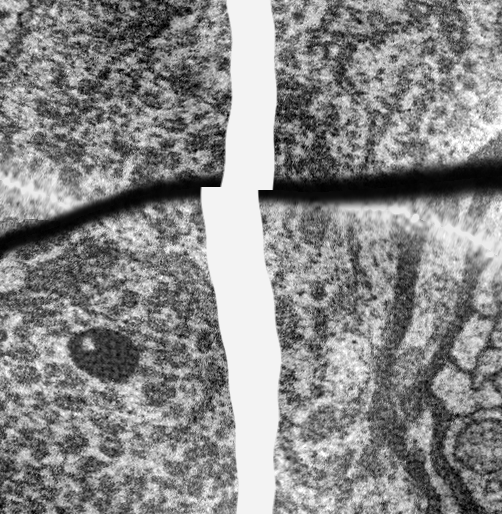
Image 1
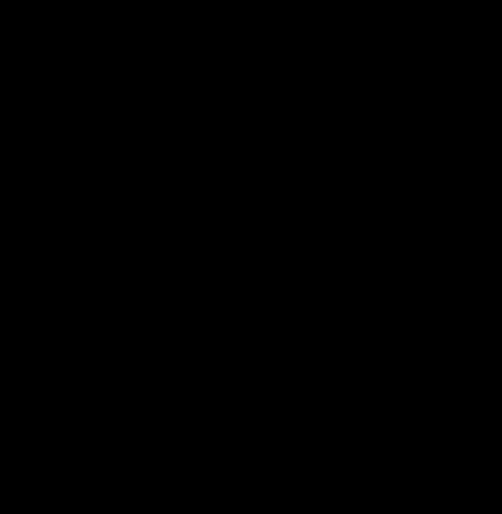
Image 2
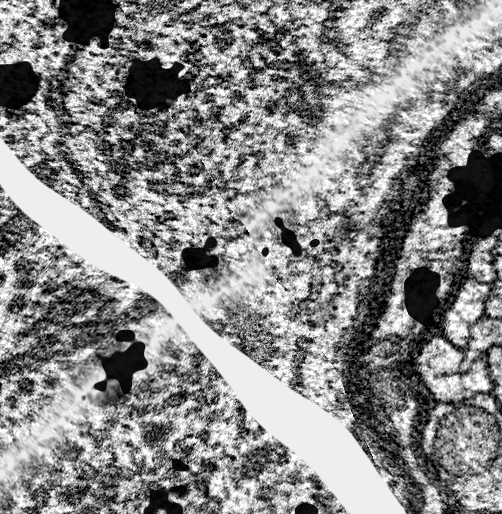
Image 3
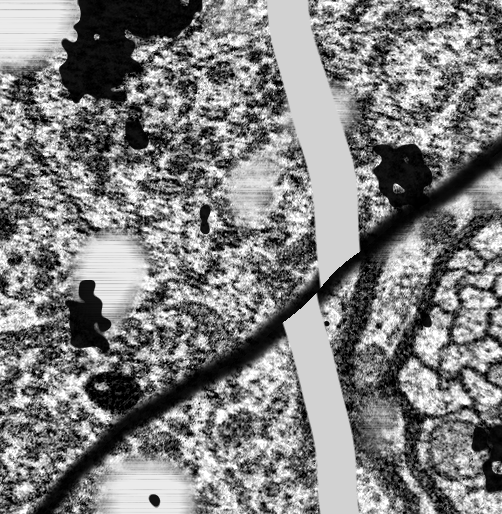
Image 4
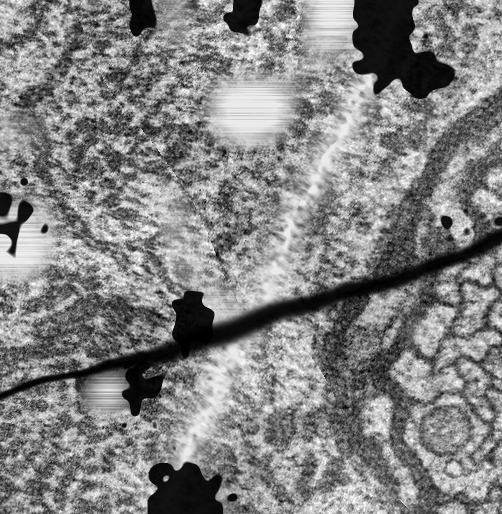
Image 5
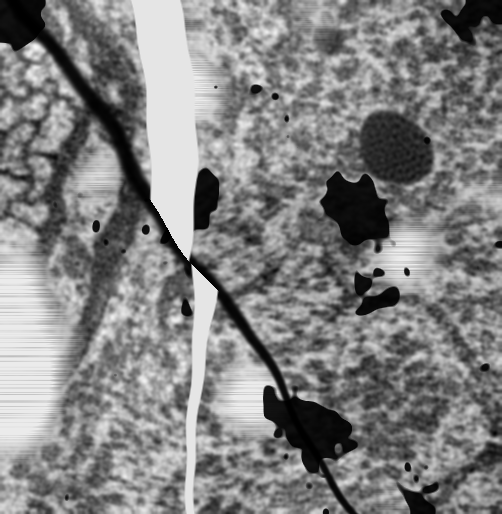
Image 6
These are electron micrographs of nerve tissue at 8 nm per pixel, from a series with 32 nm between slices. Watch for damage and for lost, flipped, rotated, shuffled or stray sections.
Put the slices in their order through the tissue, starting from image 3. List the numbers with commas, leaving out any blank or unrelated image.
3, 4, 1, 5, 6

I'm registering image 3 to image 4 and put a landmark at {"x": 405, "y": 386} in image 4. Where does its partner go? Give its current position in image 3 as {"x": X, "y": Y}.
{"x": 423, "y": 369}

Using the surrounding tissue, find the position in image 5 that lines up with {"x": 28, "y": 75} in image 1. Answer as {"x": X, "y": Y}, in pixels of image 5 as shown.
{"x": 75, "y": 91}

